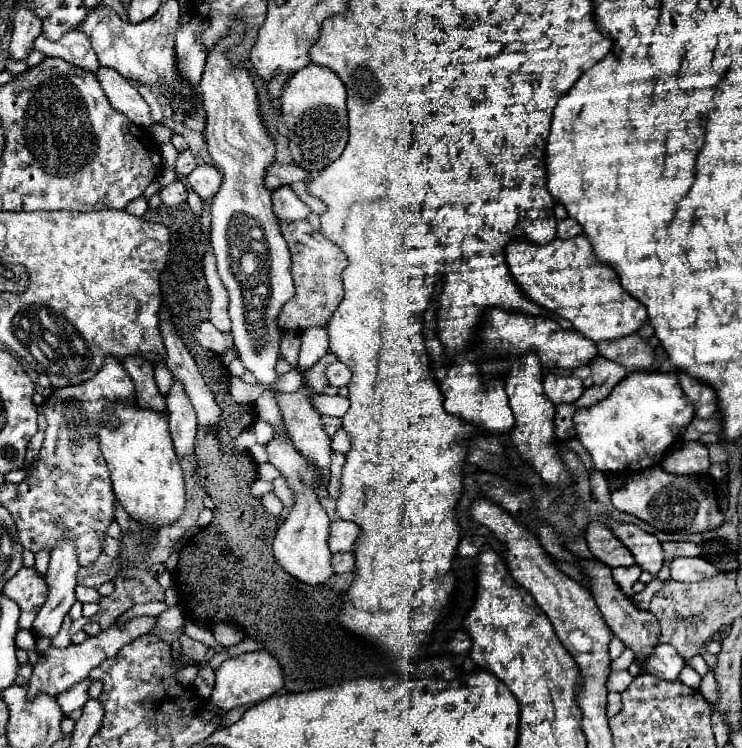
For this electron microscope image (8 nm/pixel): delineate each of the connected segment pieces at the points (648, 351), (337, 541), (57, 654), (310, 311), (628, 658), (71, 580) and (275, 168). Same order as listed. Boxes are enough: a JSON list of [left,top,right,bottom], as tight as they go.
[[596,333,654,371],[328,521,360,553],[28,617,156,699],[278,221,348,331],[610,648,634,671],[32,531,78,637],[264,163,312,191]]

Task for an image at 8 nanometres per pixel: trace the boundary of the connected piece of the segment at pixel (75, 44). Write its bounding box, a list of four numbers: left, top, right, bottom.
[34,31,98,73]

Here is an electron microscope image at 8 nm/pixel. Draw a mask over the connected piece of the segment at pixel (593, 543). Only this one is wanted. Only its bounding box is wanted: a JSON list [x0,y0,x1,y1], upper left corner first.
[586,521,634,567]

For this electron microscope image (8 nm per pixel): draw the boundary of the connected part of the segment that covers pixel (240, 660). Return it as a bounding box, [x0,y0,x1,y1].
[210,651,284,713]

